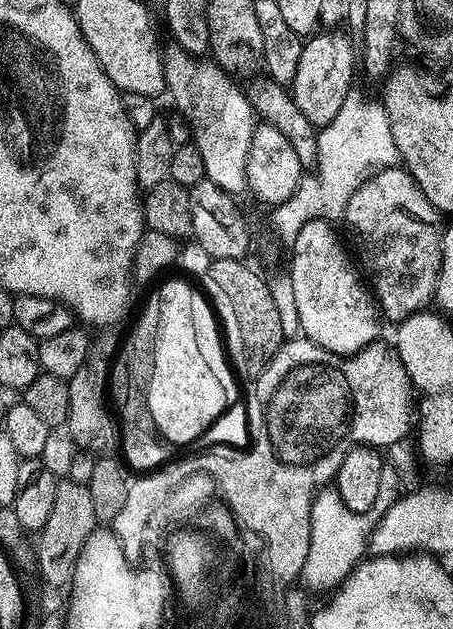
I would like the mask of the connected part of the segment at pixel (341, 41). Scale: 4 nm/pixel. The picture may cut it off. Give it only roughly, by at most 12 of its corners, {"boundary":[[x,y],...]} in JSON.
{"boundary":[[343,32],[304,43],[289,86],[322,126],[353,90],[357,48]]}

